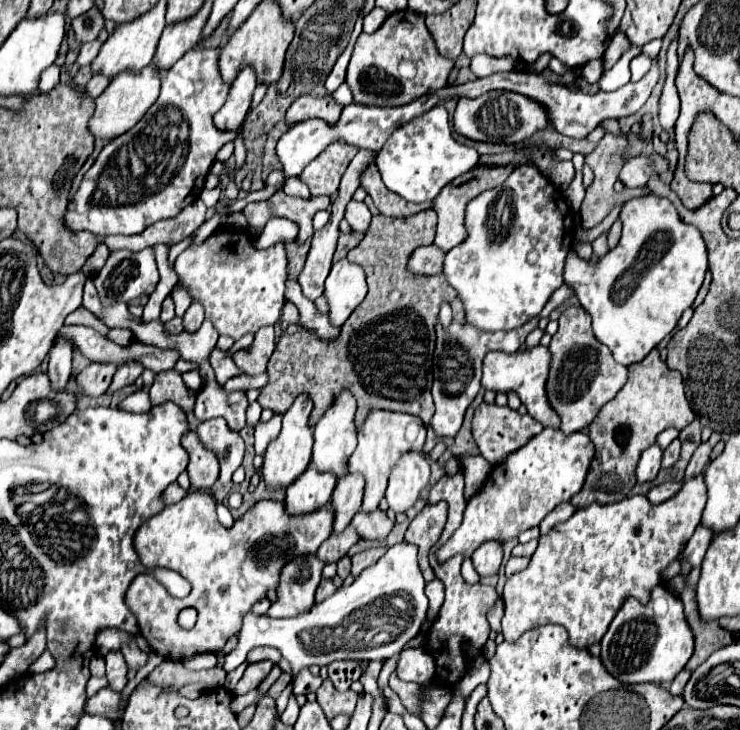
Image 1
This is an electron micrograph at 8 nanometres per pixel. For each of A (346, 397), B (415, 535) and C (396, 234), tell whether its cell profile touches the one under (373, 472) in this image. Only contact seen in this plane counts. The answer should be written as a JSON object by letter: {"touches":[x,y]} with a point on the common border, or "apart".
{"A":{"touches":[353,451]},"B":"apart","C":{"touches":[394,411]}}

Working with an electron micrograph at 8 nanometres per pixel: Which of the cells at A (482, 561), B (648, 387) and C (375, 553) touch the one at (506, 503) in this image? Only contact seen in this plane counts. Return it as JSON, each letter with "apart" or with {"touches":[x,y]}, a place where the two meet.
{"A":{"touches":[485,542]},"B":{"touches":[587,469]},"C":"apart"}

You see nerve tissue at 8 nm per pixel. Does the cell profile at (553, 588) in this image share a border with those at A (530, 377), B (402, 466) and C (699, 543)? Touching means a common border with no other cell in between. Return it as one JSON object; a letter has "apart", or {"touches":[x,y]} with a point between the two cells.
{"A":"apart","B":"apart","C":{"touches":[690,536]}}

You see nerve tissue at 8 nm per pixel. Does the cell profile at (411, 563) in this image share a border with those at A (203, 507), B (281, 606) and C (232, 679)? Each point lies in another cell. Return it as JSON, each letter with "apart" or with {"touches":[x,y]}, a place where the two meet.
{"A":{"touches":[242,621]},"B":{"touches":[290,616]},"C":{"touches":[237,667]}}

